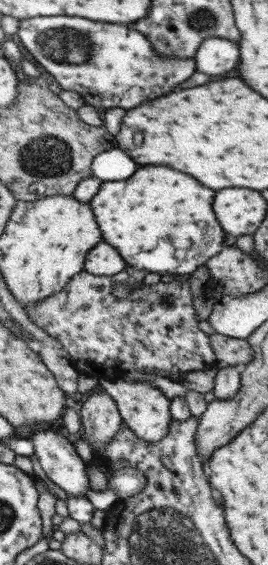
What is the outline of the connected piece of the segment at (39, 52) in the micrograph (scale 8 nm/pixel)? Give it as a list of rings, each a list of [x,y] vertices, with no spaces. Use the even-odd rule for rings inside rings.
[[[50,16],[50,18],[21,20],[17,34],[27,54],[32,54],[35,60],[60,84],[62,90],[80,92],[86,104],[93,106],[103,106],[108,109],[120,107],[128,111],[141,105],[146,98],[166,96],[168,92],[172,92],[174,86],[182,84],[196,72],[194,58],[171,58],[171,56],[156,53],[146,36],[120,24],[90,22],[86,18],[70,18],[70,16]],[[62,52],[66,52],[66,58],[76,54],[84,54],[84,58],[80,62],[70,62],[66,58],[62,60]]]

